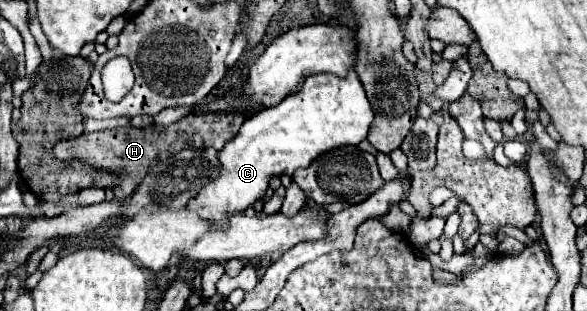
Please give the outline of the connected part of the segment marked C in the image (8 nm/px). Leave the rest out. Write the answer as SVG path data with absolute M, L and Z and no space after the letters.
M353 69L347 77L337 77L333 73L311 75L297 93L291 93L279 105L261 109L245 119L239 133L219 151L219 177L205 185L195 199L189 199L187 207L195 209L195 213L199 213L203 221L215 225L215 229L227 229L227 217L231 217L231 213L243 213L261 199L271 177L291 177L295 169L305 169L327 149L357 145L367 137L371 121L371 103Z

